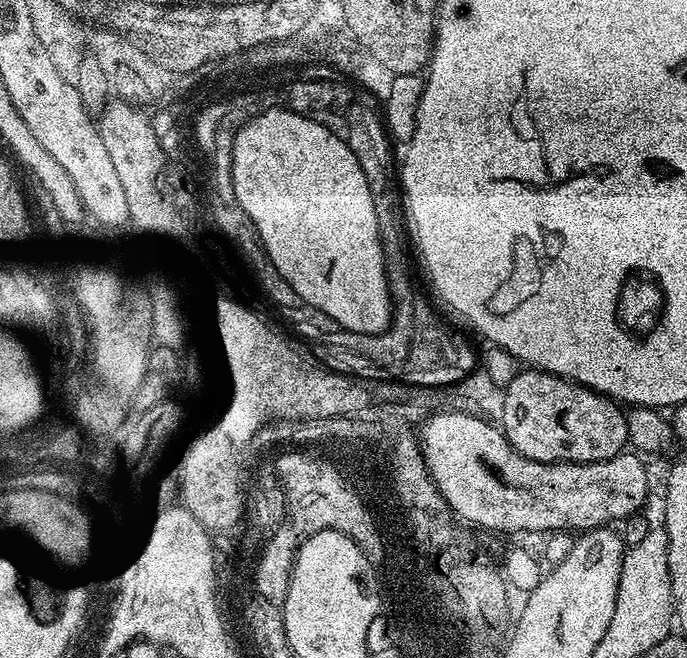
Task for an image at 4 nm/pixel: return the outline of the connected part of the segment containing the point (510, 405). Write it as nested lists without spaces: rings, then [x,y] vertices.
[[[522,370],[504,389],[506,410],[502,417],[504,437],[526,458],[543,464],[589,464],[614,458],[629,447],[625,409],[617,401],[584,384],[543,370]]]

